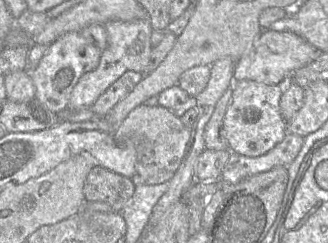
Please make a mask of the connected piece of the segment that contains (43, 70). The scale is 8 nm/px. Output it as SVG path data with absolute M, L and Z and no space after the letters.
M69 32L48 46L48 51L34 70L31 78L35 86L35 98L56 114L61 114L68 107L68 102L80 77L95 70L102 51L89 43L81 32Z

